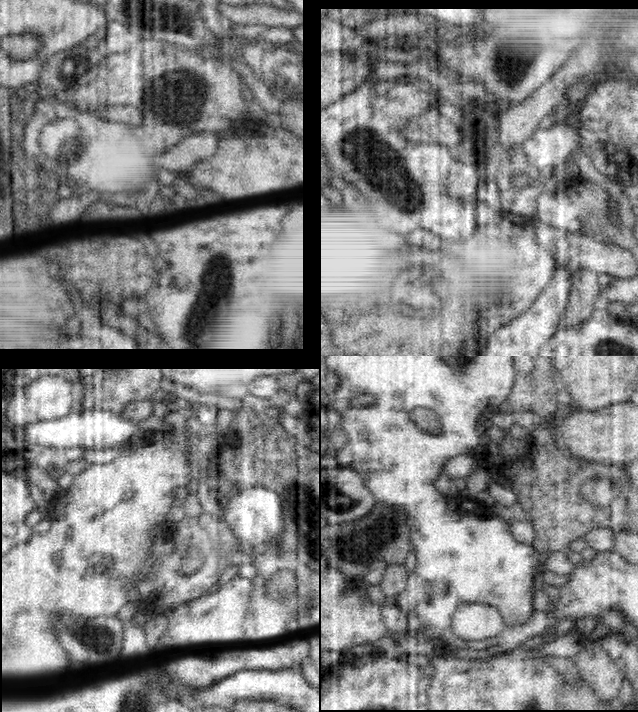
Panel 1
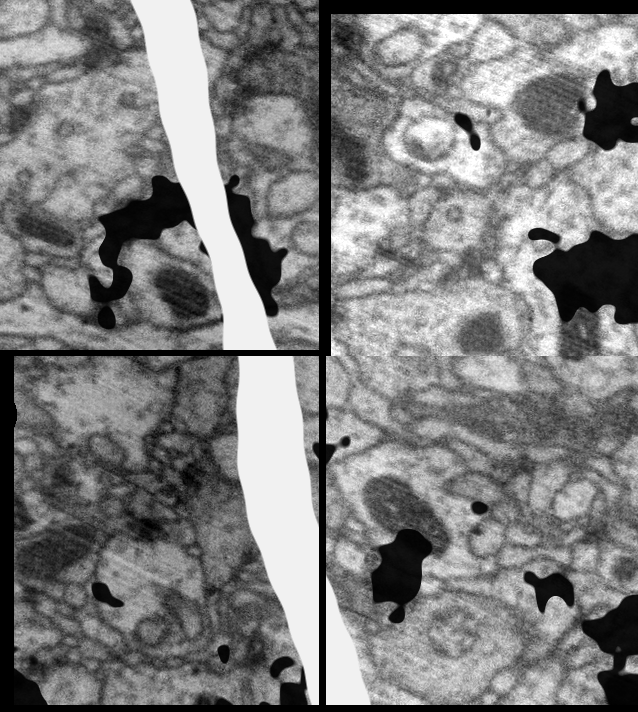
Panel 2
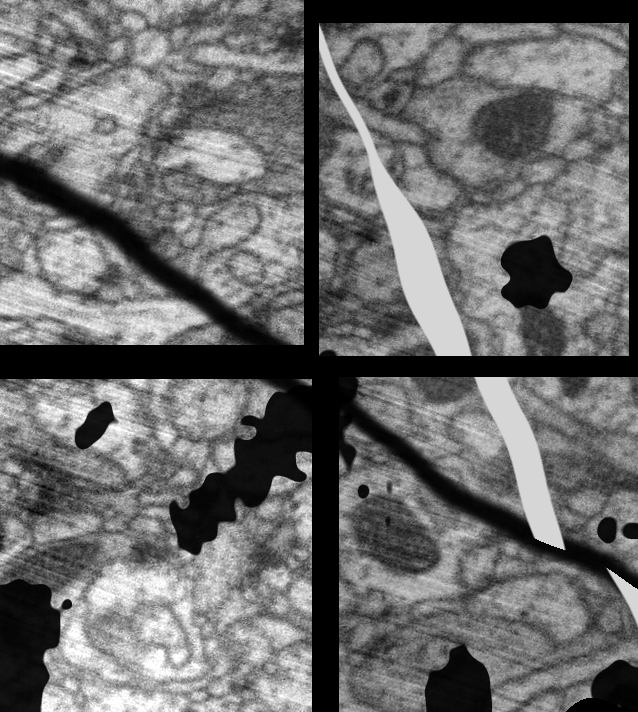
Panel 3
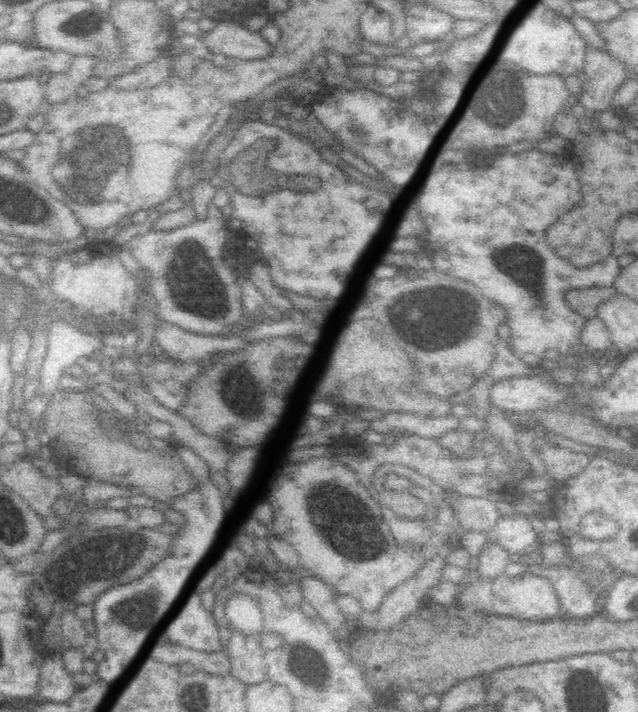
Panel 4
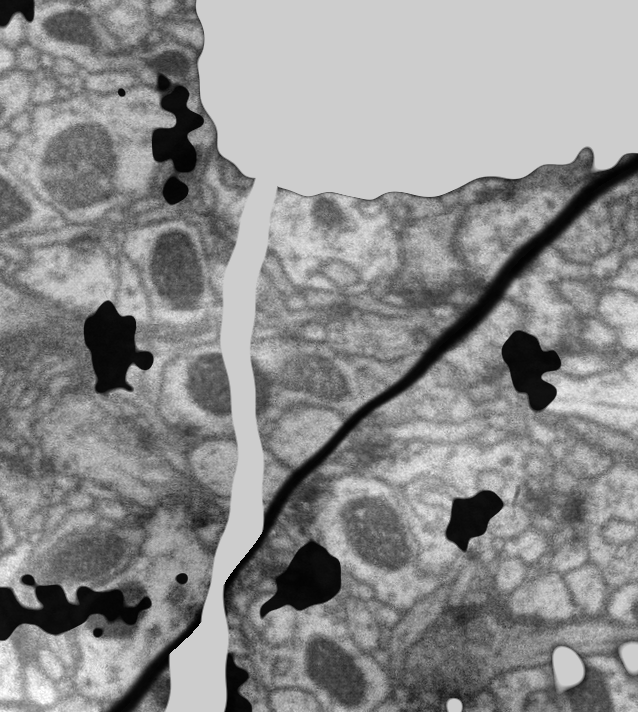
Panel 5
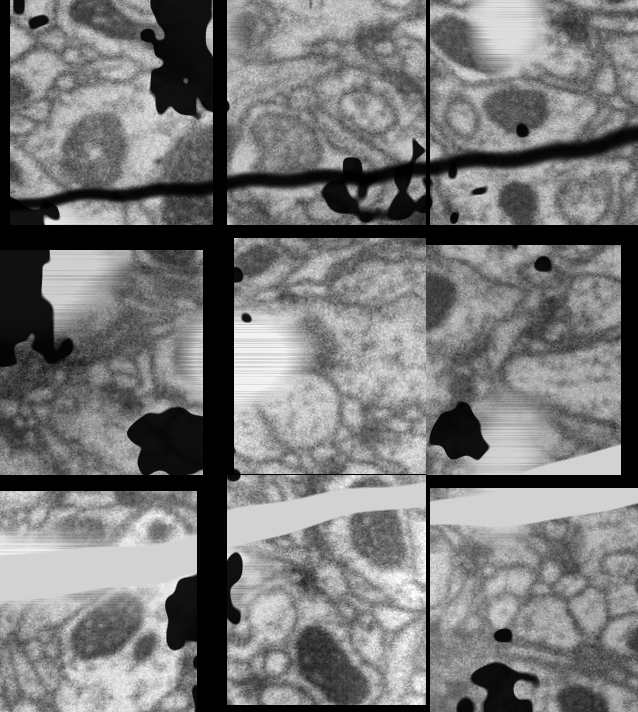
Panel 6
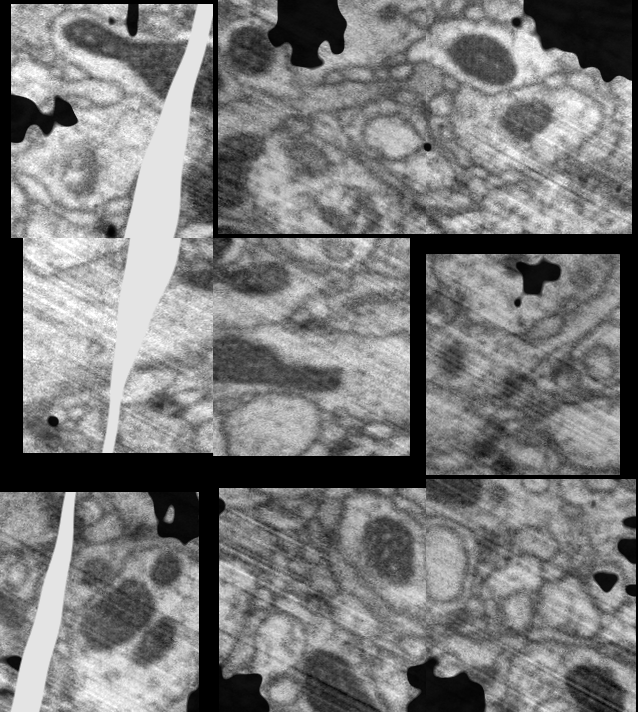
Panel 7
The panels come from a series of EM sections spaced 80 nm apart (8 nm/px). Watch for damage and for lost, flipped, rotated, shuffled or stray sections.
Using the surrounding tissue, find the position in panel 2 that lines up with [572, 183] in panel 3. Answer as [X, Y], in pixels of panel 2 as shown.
[601, 166]

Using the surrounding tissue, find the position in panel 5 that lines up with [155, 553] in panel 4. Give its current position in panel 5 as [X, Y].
[131, 552]

